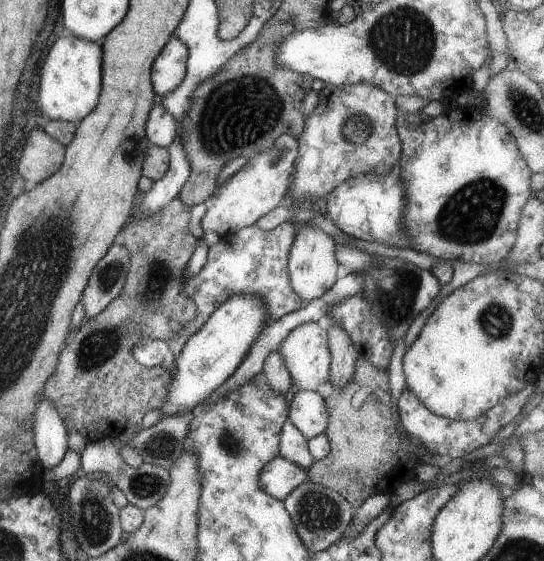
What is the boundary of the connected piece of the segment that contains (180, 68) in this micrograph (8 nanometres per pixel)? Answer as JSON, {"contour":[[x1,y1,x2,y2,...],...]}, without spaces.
{"contour":[[172,37,153,62,152,86,162,99,181,85,186,74,187,58,188,47,180,39]]}

